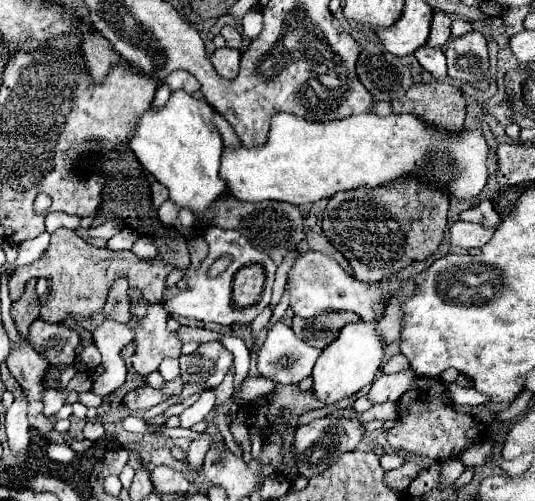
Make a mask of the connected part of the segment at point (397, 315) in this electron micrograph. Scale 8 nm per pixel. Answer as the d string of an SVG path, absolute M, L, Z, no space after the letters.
M391 298L391 302L389 302L389 308L387 308L387 316L379 322L381 326L379 326L379 330L385 334L385 338L387 338L387 342L391 344L393 342L393 336L395 336L395 340L401 336L401 328L403 328L403 312L401 312L401 300L397 300L397 298Z

